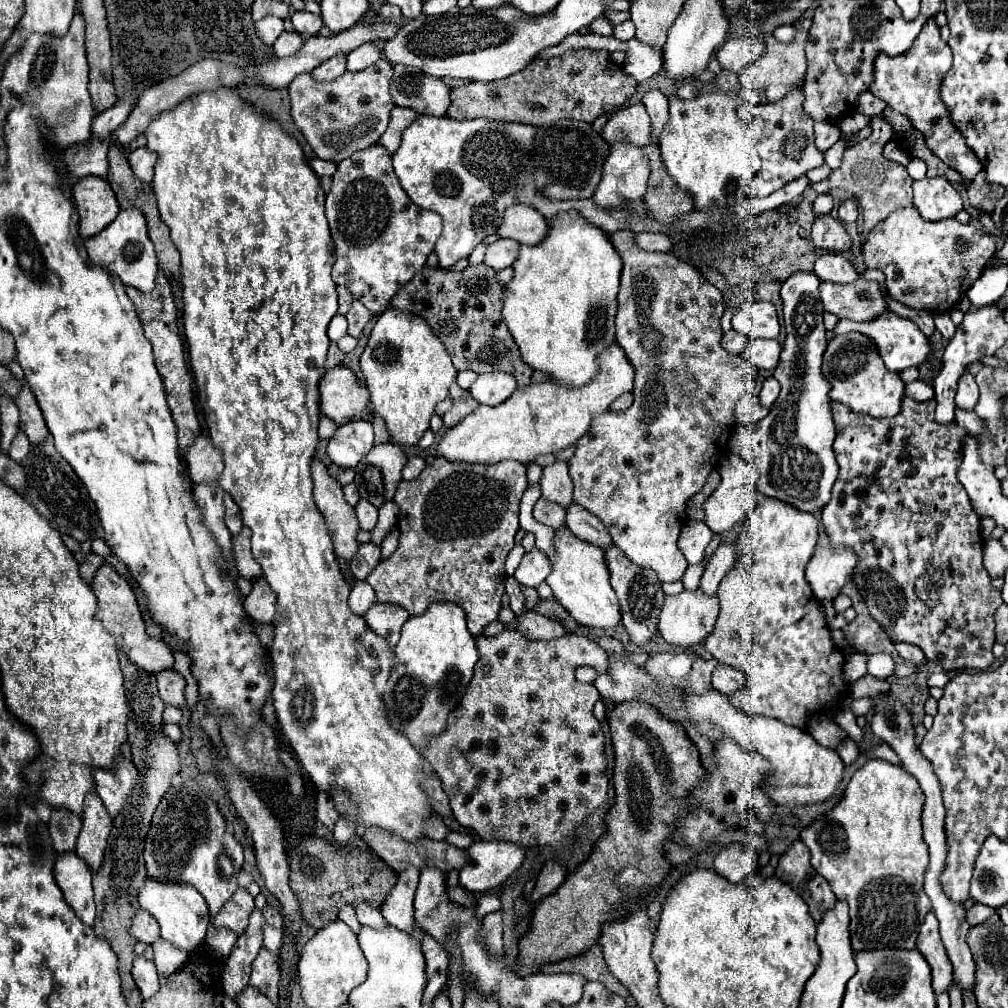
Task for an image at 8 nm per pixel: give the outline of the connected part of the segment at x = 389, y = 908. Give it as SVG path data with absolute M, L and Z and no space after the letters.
M408 866L404 872L400 872L396 886L388 894L382 916L388 924L392 924L398 930L412 932L416 928L414 924L414 894L418 886L418 868Z

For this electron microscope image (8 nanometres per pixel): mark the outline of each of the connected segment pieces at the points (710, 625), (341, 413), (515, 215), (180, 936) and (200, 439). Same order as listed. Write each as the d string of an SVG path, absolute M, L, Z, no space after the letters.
M700 588L692 592L682 590L676 596L666 596L664 606L660 610L660 618L658 618L658 632L668 644L674 644L674 646L700 644L714 630L718 608L720 608L718 598L704 594Z
M336 366L328 370L320 380L320 412L332 418L338 426L350 420L360 420L366 414L370 402L368 388L358 376L346 368Z
M516 204L504 212L504 222L498 228L498 234L502 238L516 238L516 242L532 246L542 242L548 230L548 222L536 210L532 210L532 206Z
M148 878L144 888L140 890L140 898L138 898L140 906L150 912L162 930L162 938L166 942L170 942L172 946L192 952L196 950L206 936L208 924L210 924L210 914L208 914L208 906L204 902L204 898L200 898L200 892L194 886L188 884L162 884L158 880Z
M200 432L192 442L192 446L188 448L186 462L188 462L190 476L196 484L218 480L224 470L220 450L216 450L210 436L206 436L204 432Z

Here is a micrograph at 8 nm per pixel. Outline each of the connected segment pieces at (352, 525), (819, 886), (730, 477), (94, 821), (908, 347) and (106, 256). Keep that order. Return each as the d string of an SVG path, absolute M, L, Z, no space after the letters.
M314 458L312 462L312 480L314 480L314 502L318 510L328 518L328 528L332 532L332 542L336 548L336 554L340 558L350 560L358 550L356 534L360 532L358 518L354 514L354 508L344 502L342 486L328 474L328 468Z
M802 840L794 842L790 850L780 858L774 876L782 882L788 882L804 898L810 908L810 916L816 922L820 922L822 914L828 912L832 904L836 904L836 896L832 894L828 882L816 874L816 870L812 870L810 850Z
M736 454L726 456L724 462L720 464L720 476L722 476L720 486L712 492L712 496L704 504L704 510L706 510L706 520L704 522L712 532L726 532L736 522L744 520L756 508L756 498L758 498L758 492L754 488L756 480L758 480L758 474L740 456L736 456Z
M88 794L84 802L84 816L82 816L82 832L76 842L76 854L96 872L102 864L108 834L112 830L112 818L106 812L98 794Z
M886 310L884 314L880 314L880 316L876 316L876 318L868 320L868 322L852 322L852 320L848 320L848 318L846 318L846 320L840 320L838 326L834 328L834 332L836 332L836 334L860 332L860 334L872 338L872 342L874 342L876 348L878 348L880 358L884 360L886 368L892 370L892 372L902 372L902 370L906 370L906 368L910 368L910 366L918 366L918 364L922 364L922 362L928 358L928 354L932 352L930 340L918 330L918 326L916 326L912 320L906 320L906 318L902 318L902 316L898 316L898 314L890 312L890 310Z
M136 208L120 210L116 220L110 226L106 226L100 234L84 240L84 246L92 264L106 268L110 274L116 274L126 286L134 286L142 292L150 292L154 288L158 258L156 258L152 240L148 238L144 214L140 210Z

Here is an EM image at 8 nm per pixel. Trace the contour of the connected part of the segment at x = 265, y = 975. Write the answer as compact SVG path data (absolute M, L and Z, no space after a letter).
M262 946L256 960L252 962L250 984L276 1004L278 1002L278 982L280 982L278 956Z

